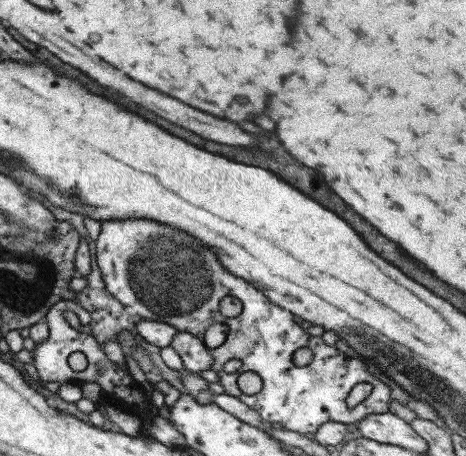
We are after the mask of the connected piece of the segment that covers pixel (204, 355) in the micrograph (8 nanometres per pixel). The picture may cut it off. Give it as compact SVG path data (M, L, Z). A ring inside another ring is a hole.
M178 332L170 346L174 348L174 352L182 358L182 364L188 372L202 372L202 370L210 370L210 366L214 364L210 350L204 346L202 340L198 340L196 336L188 334L188 332Z

